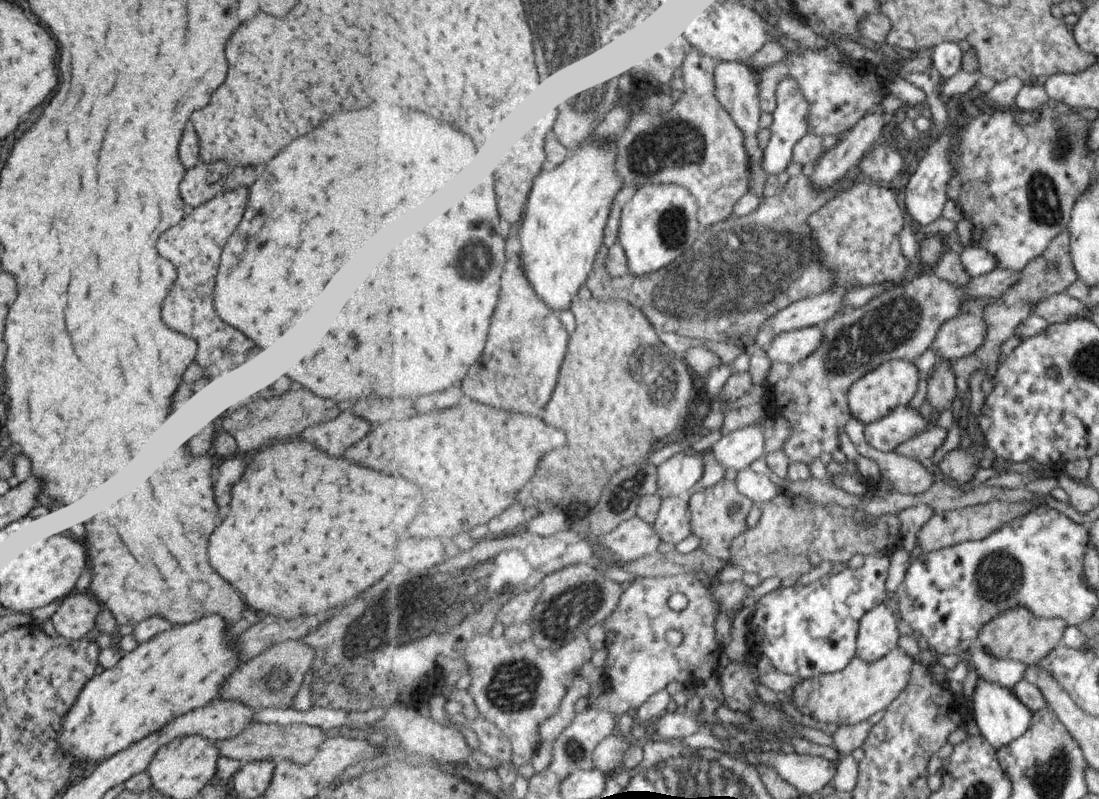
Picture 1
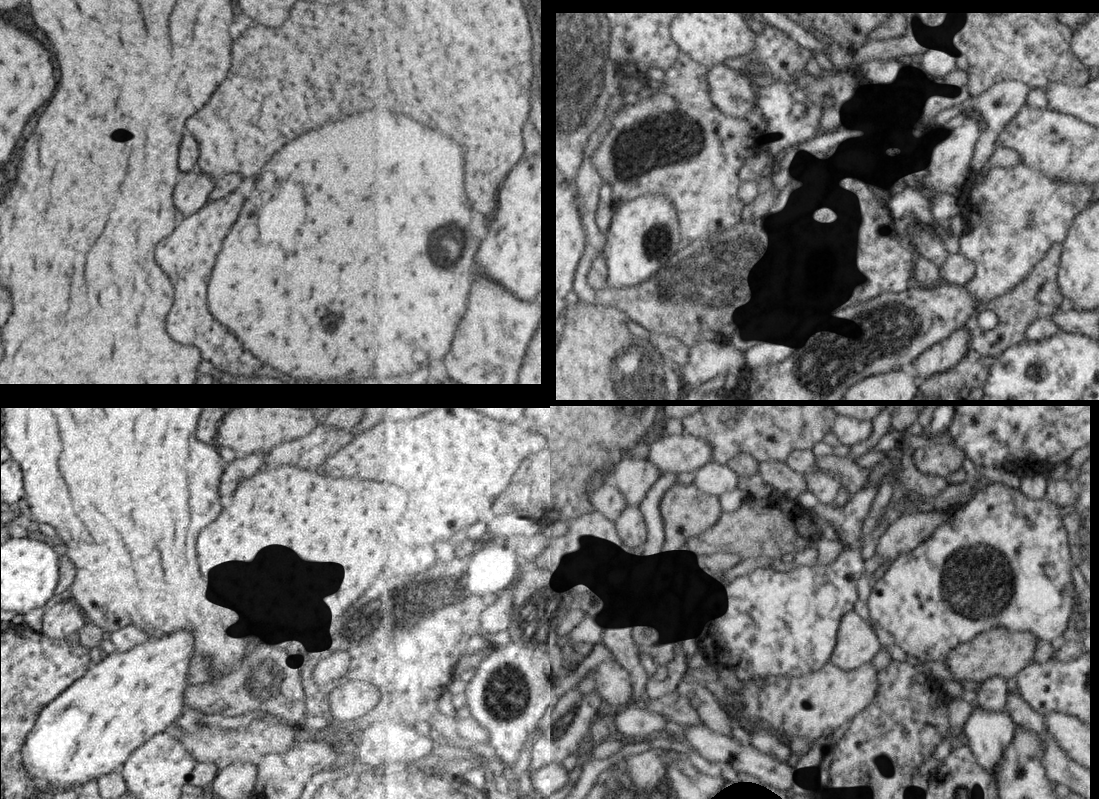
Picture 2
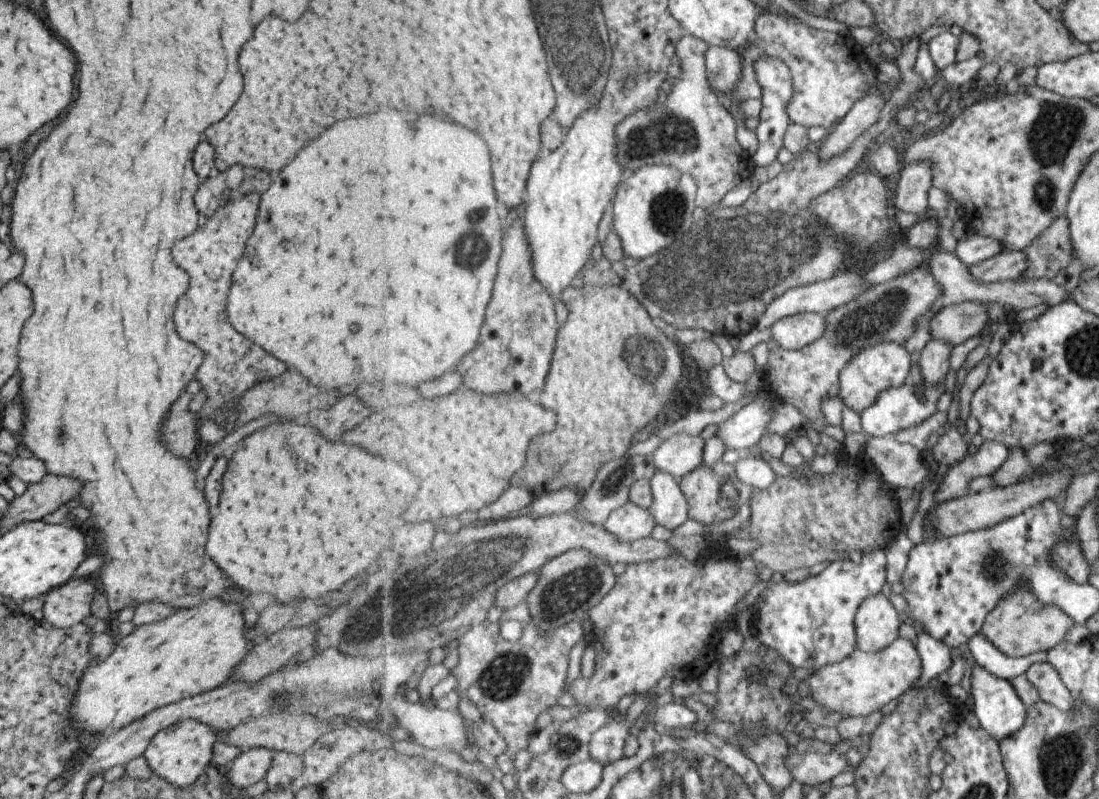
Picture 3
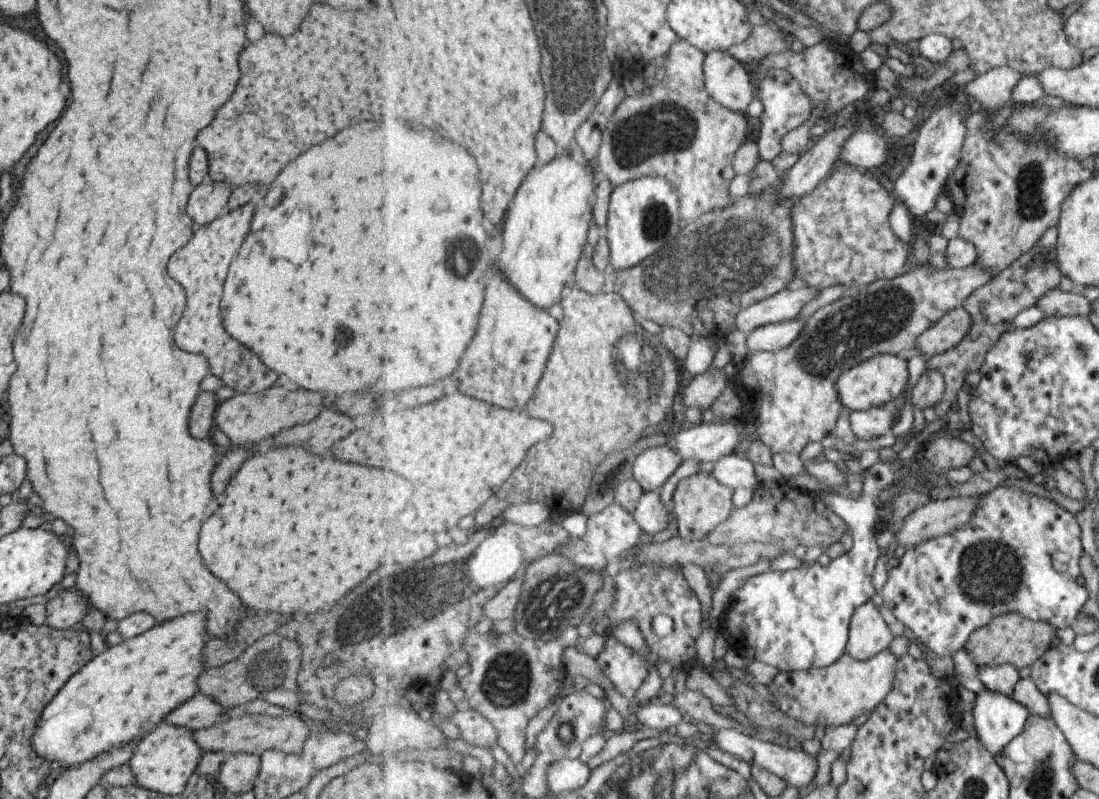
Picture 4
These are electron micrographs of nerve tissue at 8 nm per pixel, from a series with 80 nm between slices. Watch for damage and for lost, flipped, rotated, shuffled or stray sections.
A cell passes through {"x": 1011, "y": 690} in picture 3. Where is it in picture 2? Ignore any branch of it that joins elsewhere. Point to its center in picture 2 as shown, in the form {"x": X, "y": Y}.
{"x": 990, "y": 733}

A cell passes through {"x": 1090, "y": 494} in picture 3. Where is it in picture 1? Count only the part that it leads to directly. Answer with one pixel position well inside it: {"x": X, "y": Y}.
{"x": 1083, "y": 499}

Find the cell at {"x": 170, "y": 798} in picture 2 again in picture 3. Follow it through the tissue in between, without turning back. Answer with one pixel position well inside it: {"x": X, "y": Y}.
{"x": 179, "y": 754}

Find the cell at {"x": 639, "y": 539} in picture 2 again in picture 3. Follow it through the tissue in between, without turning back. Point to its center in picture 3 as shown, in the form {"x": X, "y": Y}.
{"x": 671, "y": 508}

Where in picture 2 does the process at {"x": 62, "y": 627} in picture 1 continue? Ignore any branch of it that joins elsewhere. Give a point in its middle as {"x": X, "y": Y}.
{"x": 60, "y": 621}

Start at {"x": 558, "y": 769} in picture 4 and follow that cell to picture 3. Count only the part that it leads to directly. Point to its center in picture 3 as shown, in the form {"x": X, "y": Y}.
{"x": 582, "y": 778}

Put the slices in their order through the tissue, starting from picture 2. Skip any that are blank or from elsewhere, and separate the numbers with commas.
2, 4, 1, 3

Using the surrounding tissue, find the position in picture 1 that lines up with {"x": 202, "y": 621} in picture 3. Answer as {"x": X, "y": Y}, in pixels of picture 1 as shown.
{"x": 210, "y": 630}

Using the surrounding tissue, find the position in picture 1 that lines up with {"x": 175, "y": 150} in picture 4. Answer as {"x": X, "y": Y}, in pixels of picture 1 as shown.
{"x": 162, "y": 135}

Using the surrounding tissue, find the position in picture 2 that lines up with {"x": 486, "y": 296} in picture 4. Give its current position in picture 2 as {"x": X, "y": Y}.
{"x": 477, "y": 280}

